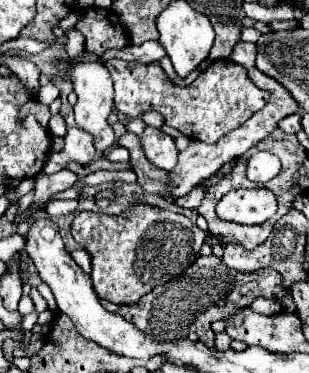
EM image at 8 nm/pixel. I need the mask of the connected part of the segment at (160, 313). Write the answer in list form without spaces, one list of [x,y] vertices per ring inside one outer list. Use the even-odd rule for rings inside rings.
[[[200,256],[184,274],[176,276],[164,286],[156,286],[136,304],[116,306],[108,300],[100,300],[100,304],[110,312],[128,318],[136,328],[148,332],[148,336],[156,336],[156,340],[178,340],[180,336],[186,338],[188,332],[194,330],[202,344],[208,344],[208,348],[216,348],[214,332],[210,326],[212,322],[232,316],[236,310],[250,306],[260,296],[280,302],[288,294],[290,292],[286,288],[280,288],[280,274],[272,268],[256,272],[236,272],[234,268],[224,268],[218,256]],[[204,312],[212,312],[212,316],[202,318]]]

